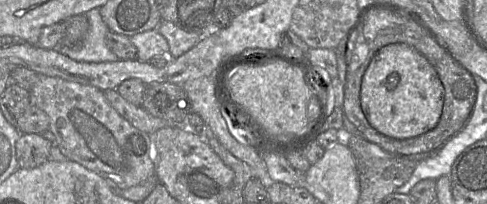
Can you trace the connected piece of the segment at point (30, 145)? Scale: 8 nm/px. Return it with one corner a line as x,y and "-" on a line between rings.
22,134
16,143
18,167
31,169
49,160
52,144
40,134

